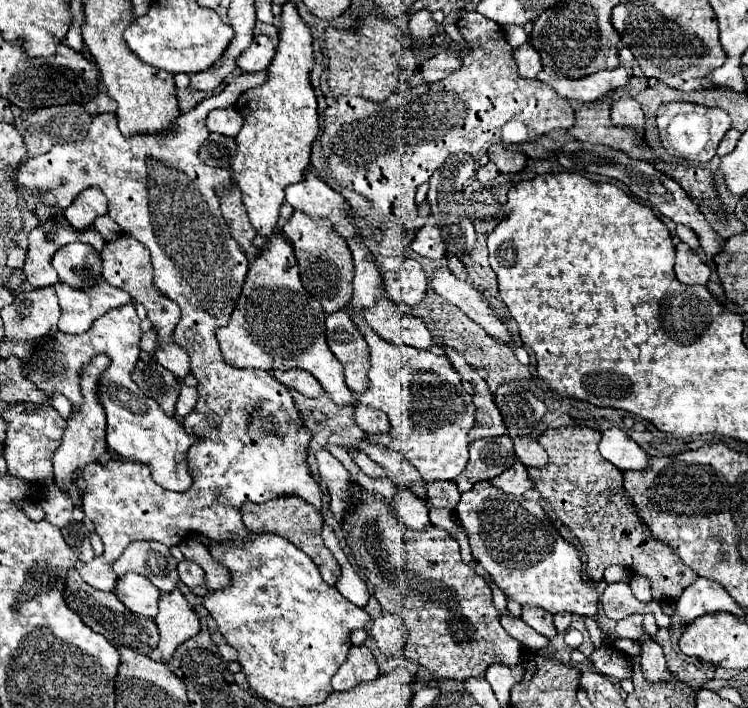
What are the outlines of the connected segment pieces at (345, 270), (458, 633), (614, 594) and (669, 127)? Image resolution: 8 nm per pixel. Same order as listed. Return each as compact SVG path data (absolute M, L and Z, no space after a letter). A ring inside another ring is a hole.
M295 211L291 219L283 225L283 233L295 249L295 257L301 269L303 287L319 299L325 313L335 313L345 309L353 295L353 257L341 235L337 235L327 219L311 217L303 211Z
M357 487L357 497L361 497L359 505L345 515L345 541L351 547L351 555L357 567L373 585L373 595L377 597L381 609L385 613L397 615L409 629L407 645L403 647L402 654L423 665L439 679L457 681L465 681L469 677L483 677L487 665L491 665L493 661L505 661L507 665L519 663L521 645L501 627L499 611L493 605L491 589L483 577L479 577L461 561L459 543L447 531L437 527L425 529L423 533L409 531L403 521L393 517L383 497L379 495Z
M629 583L608 584L601 595L601 607L605 615L615 621L621 621L633 613L653 613L659 627L669 627L671 623L671 619L661 611L661 605L657 601L643 603L635 599Z
M665 103L657 113L657 129L663 147L677 159L691 163L707 163L715 157L717 145L731 129L731 119L723 109L705 107L697 103Z

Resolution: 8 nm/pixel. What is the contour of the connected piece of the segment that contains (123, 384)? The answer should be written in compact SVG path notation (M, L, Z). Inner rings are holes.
M133 303L121 305L101 315L83 335L57 333L53 339L45 339L47 345L41 345L31 357L31 381L47 395L53 395L55 391L63 393L73 407L79 407L83 401L79 389L81 369L91 361L93 355L107 353L111 357L111 365L99 379L99 399L107 413L107 447L127 461L147 465L151 469L153 481L163 489L183 493L193 483L193 477L187 469L187 451L197 441L197 437L187 433L177 417L169 417L157 401L143 395L133 383L131 371L139 361L139 339L141 319L137 317Z

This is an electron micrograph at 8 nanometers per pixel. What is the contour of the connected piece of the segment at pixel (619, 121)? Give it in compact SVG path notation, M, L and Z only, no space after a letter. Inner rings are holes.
M623 95L619 101L613 103L611 119L613 119L613 125L619 125L619 127L629 125L629 127L633 127L635 131L639 131L643 135L645 117L643 117L641 105L631 95Z

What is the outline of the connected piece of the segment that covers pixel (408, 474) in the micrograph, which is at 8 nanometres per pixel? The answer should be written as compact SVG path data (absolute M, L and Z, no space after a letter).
M359 441L357 449L363 449L375 463L379 463L387 477L395 483L395 487L407 487L411 489L419 499L427 499L427 487L425 481L421 479L419 471L401 455L395 453L389 447L377 447L377 445L367 445L367 441Z

